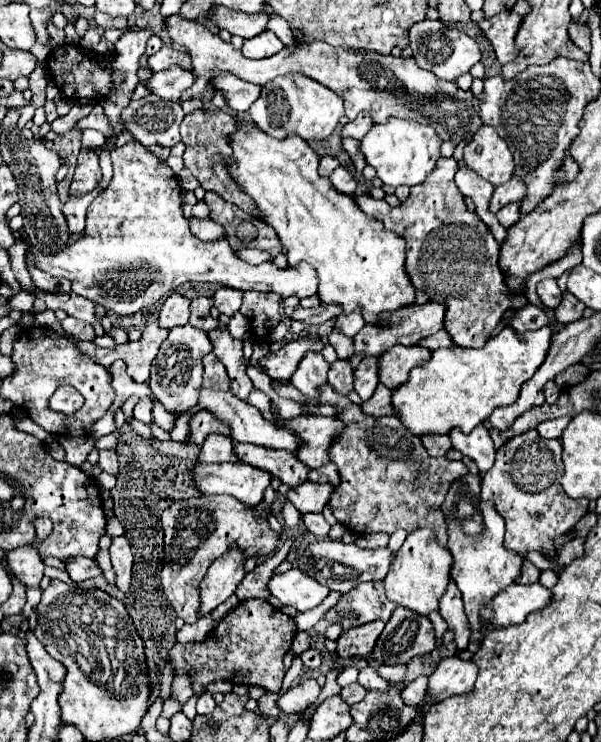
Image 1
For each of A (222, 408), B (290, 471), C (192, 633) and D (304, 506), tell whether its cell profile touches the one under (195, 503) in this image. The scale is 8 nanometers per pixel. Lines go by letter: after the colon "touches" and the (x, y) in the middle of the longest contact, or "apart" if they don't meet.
A: apart
B: apart
C: touches (194, 622)
D: apart

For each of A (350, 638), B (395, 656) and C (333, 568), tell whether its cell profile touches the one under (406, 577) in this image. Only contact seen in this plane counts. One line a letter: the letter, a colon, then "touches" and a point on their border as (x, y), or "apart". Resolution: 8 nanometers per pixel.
A: apart
B: touches (412, 610)
C: touches (388, 567)

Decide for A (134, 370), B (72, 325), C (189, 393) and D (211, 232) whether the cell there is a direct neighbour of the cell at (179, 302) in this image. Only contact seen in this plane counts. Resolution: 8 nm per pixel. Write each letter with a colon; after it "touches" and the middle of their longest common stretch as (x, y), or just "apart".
A: touches (161, 326)
B: apart
C: touches (178, 325)
D: apart

